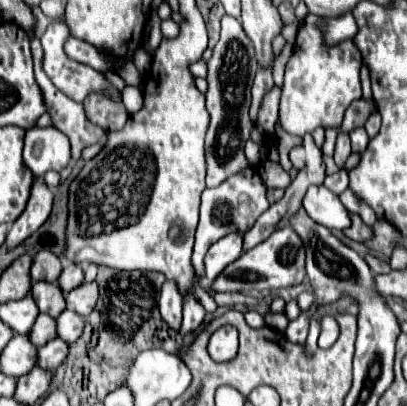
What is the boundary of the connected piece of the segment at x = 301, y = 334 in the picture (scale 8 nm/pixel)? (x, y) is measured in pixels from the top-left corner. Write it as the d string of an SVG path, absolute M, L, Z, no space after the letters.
M300 314L296 320L292 320L286 328L286 338L290 342L304 342L308 336L308 316Z

